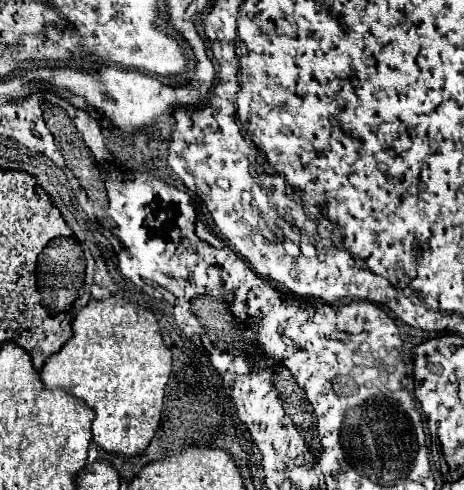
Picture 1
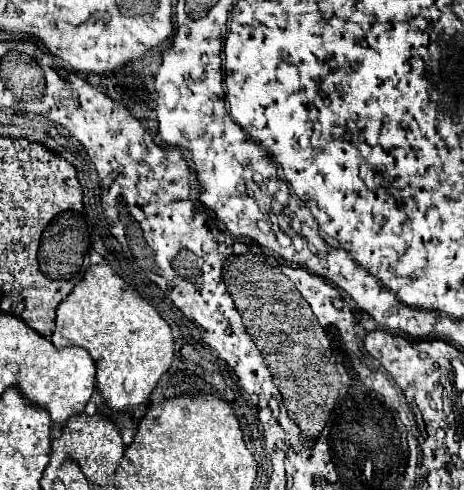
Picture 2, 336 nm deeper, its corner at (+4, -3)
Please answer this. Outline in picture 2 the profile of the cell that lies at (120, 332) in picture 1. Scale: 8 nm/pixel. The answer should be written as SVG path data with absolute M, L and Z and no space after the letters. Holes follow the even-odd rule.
M106 263L90 265L78 285L68 293L68 297L56 309L56 329L50 335L56 347L84 347L96 363L98 389L112 409L128 409L148 401L158 379L168 371L174 357L174 337L168 323L158 315L158 311L138 295L136 289L124 283L124 279Z

